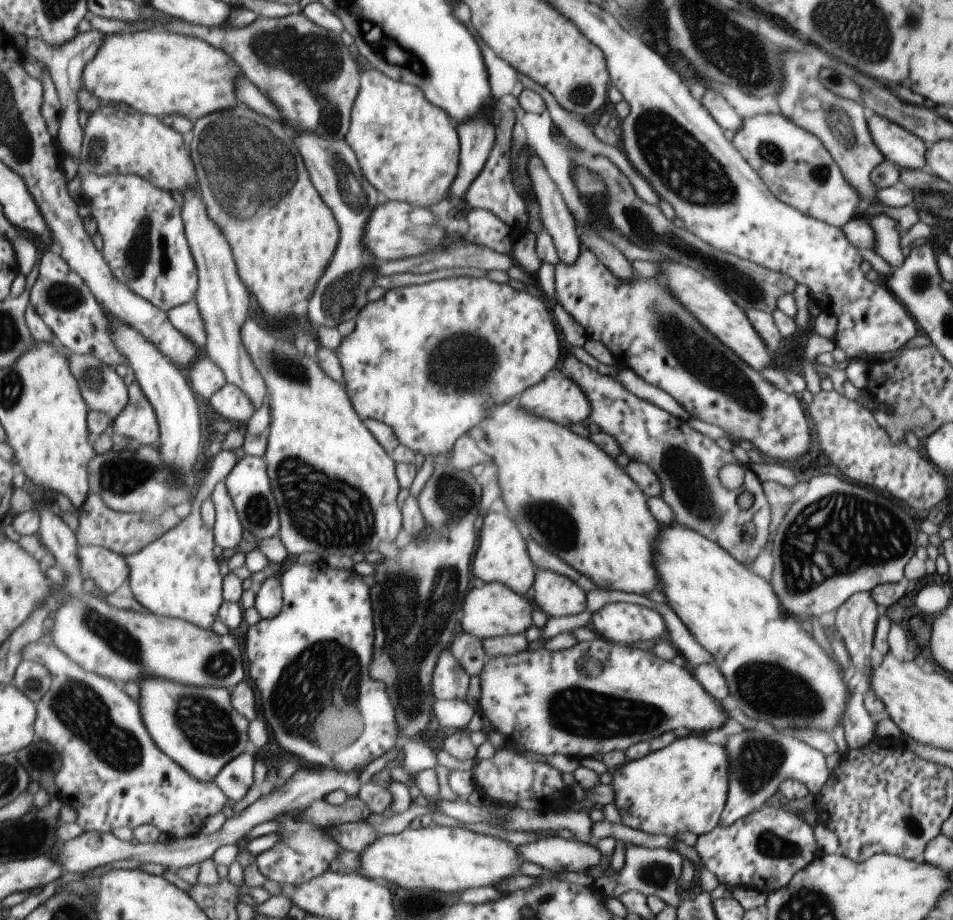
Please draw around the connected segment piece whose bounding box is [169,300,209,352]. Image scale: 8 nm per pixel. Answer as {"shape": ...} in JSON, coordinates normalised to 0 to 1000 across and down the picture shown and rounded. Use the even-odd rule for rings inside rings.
{"shape":[[[207,326],[192,330],[177,338],[182,351],[191,362],[204,370],[209,378],[215,383],[219,373],[219,358],[216,357],[215,343],[212,343],[211,332]]]}

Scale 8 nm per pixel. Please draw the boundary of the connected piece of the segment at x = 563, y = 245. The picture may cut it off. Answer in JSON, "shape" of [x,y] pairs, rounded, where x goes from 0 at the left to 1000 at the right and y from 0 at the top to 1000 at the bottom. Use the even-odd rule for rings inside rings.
{"shape":[[[562,167],[556,178],[556,191],[560,191],[560,209],[567,222],[569,243],[580,261],[586,280],[591,289],[602,287],[609,278],[609,261],[604,257],[602,237],[594,226],[583,198],[573,187],[571,177]]]}

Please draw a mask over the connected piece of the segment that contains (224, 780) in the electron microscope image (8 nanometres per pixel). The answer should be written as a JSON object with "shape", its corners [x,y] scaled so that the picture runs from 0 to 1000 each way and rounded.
{"shape":[[[268,816],[256,818],[243,826],[229,843],[227,850],[243,872],[254,872],[262,863],[262,857],[269,852],[269,830]]]}

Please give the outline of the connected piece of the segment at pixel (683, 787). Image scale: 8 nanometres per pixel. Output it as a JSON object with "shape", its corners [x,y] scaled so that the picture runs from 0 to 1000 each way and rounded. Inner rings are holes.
{"shape":[[[714,798],[710,803],[690,815],[681,817],[676,824],[657,827],[643,837],[643,874],[651,882],[653,892],[661,901],[668,901],[686,908],[709,910],[720,904],[727,904],[735,910],[748,903],[757,895],[758,878],[764,861],[764,841],[767,841],[765,817],[756,809],[745,808],[731,798]]]}

